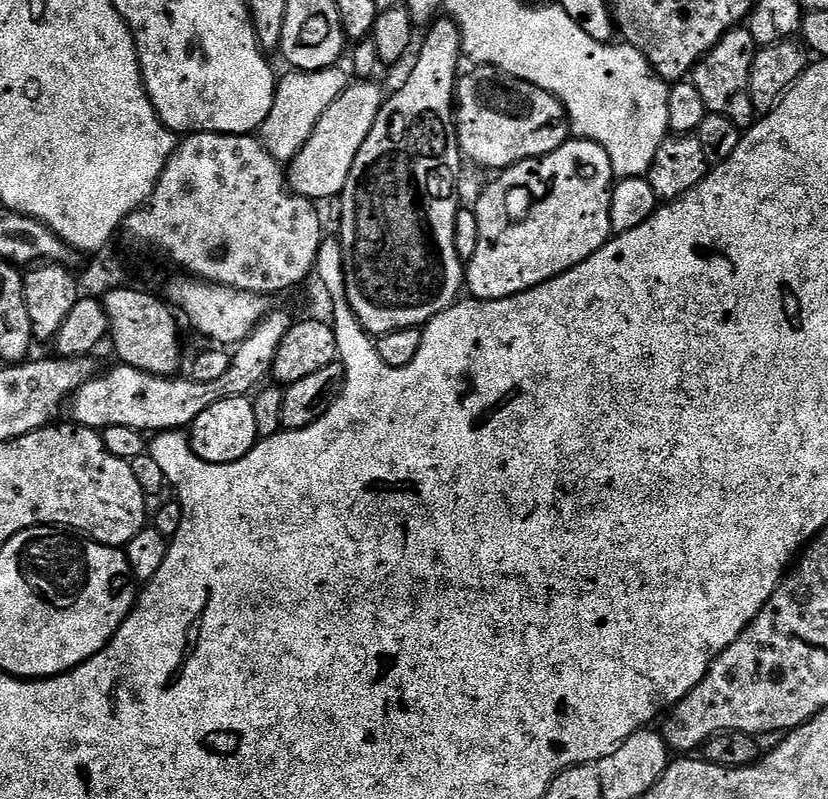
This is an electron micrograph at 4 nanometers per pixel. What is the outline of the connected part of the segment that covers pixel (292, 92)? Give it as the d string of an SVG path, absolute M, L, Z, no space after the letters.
M343 67L324 68L321 72L289 71L289 76L281 75L276 86L274 106L262 129L264 149L281 162L291 162L306 146L308 139L314 134L318 122L326 110L332 105L350 83L350 76Z

